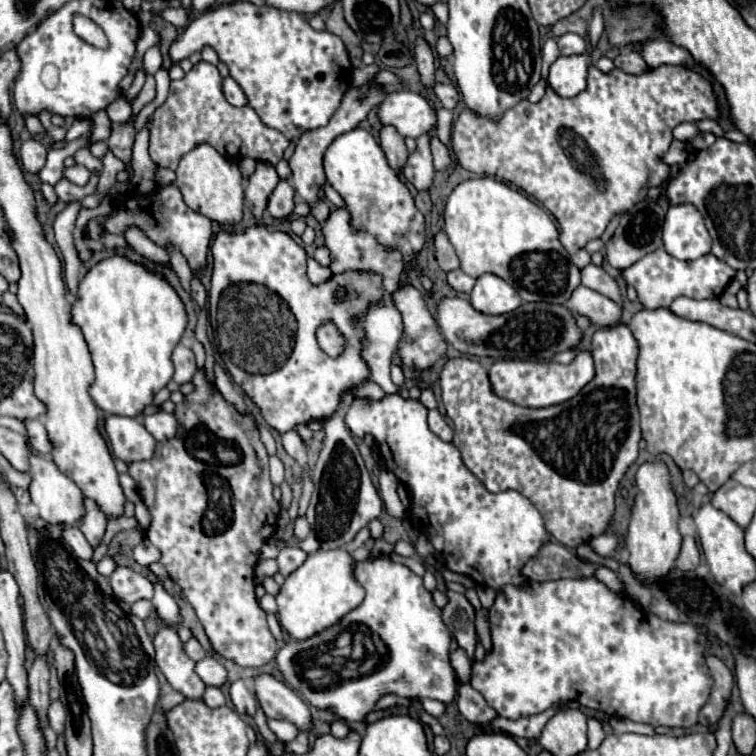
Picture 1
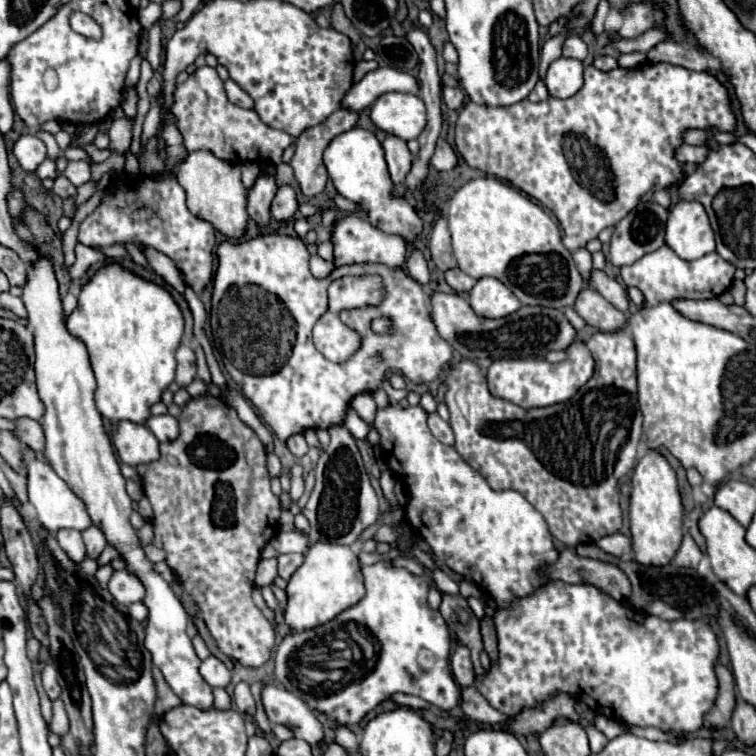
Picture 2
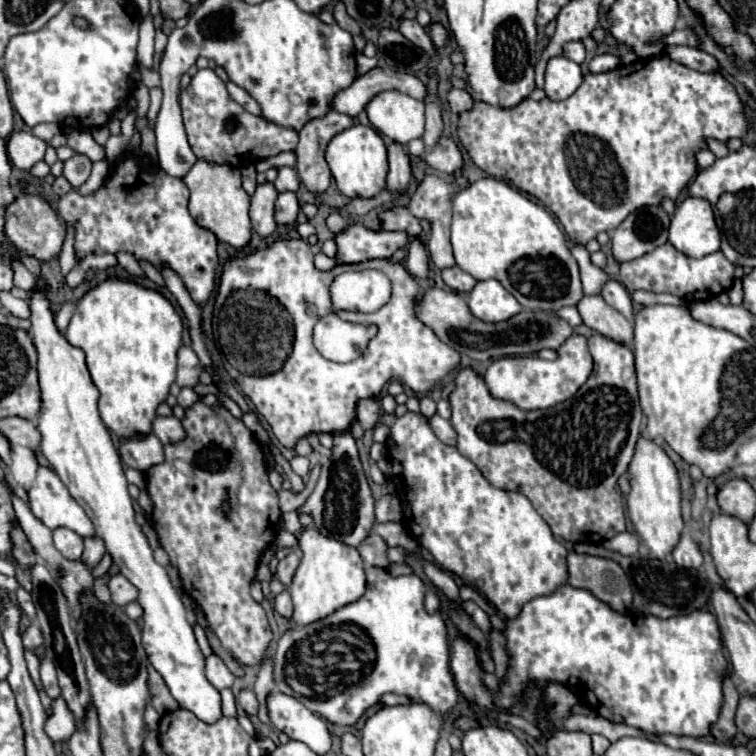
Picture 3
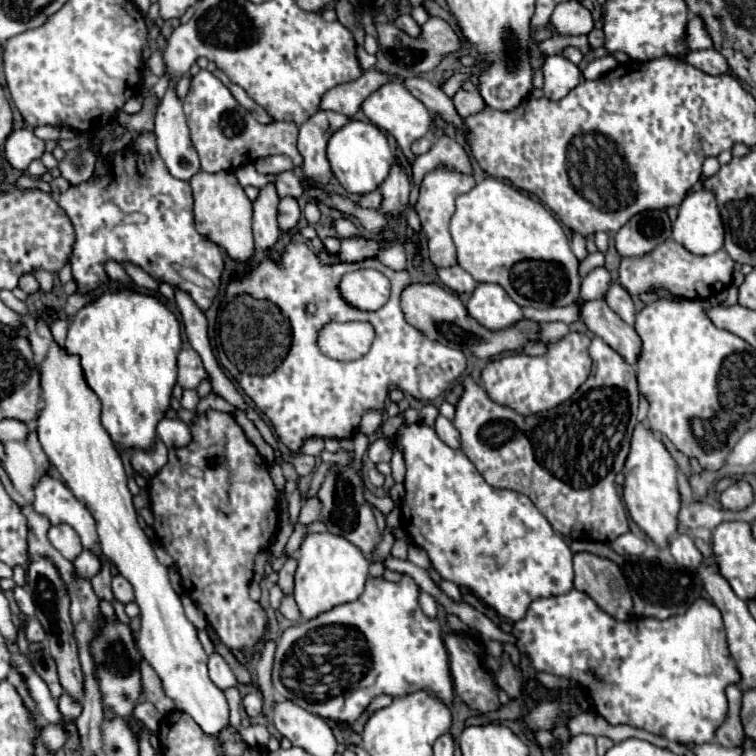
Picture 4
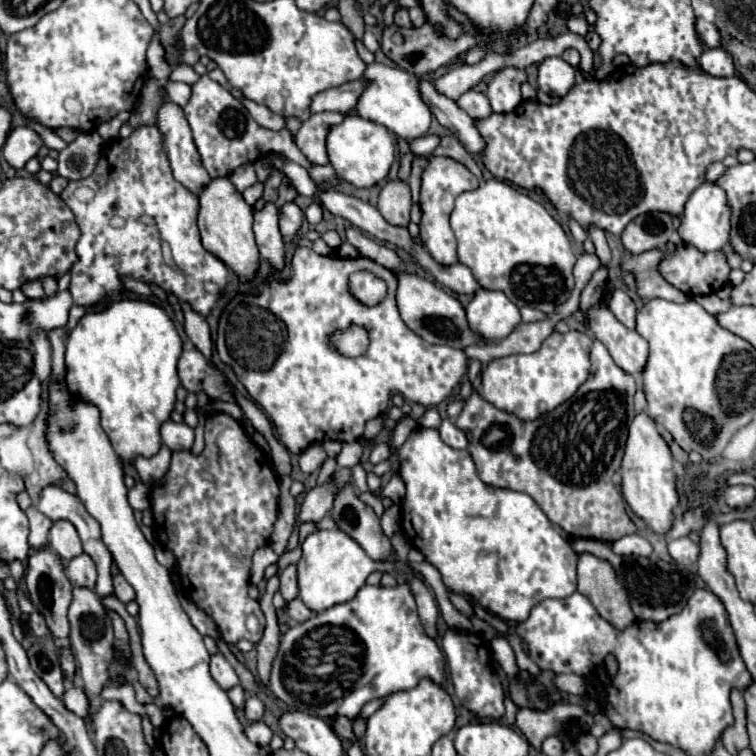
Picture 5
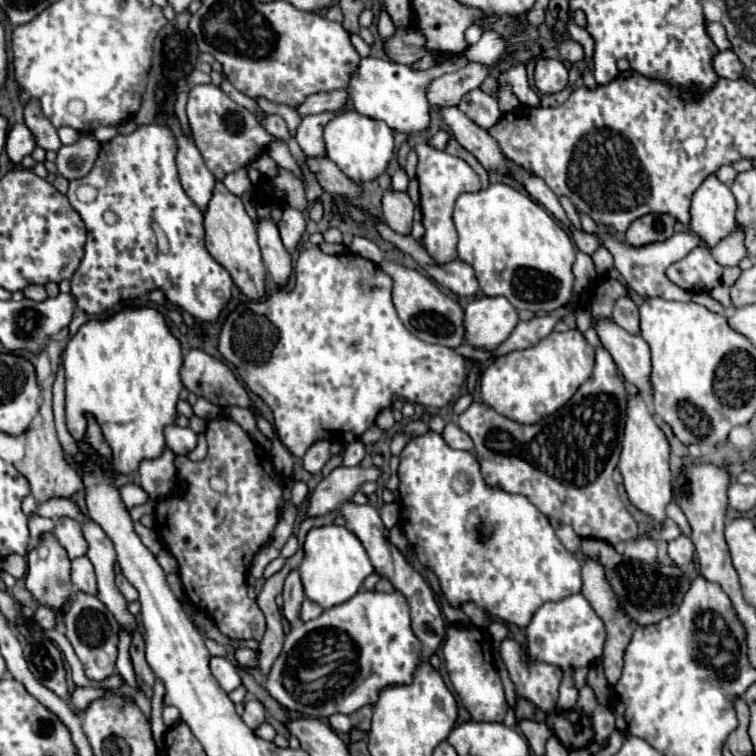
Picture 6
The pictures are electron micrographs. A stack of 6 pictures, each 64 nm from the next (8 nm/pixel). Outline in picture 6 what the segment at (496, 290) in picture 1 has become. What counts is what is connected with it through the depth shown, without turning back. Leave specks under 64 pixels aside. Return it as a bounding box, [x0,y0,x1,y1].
[464,296,518,350]

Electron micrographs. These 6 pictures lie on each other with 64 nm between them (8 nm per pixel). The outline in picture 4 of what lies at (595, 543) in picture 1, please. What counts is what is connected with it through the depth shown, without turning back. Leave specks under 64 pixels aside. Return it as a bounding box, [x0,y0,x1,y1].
[610,532,646,556]

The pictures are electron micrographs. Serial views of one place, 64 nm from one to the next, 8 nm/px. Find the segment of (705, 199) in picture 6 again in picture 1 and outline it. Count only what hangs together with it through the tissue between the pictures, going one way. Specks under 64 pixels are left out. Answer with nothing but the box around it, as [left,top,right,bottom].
[664,204,712,260]

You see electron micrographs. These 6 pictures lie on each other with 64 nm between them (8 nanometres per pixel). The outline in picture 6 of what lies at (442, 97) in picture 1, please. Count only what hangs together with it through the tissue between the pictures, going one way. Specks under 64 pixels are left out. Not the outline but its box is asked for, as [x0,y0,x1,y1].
[458,88,502,130]

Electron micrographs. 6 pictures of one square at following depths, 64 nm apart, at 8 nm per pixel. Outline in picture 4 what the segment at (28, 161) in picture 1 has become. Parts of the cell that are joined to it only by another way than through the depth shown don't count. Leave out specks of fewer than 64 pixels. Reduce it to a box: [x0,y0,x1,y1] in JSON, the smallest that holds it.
[4,128,44,170]

